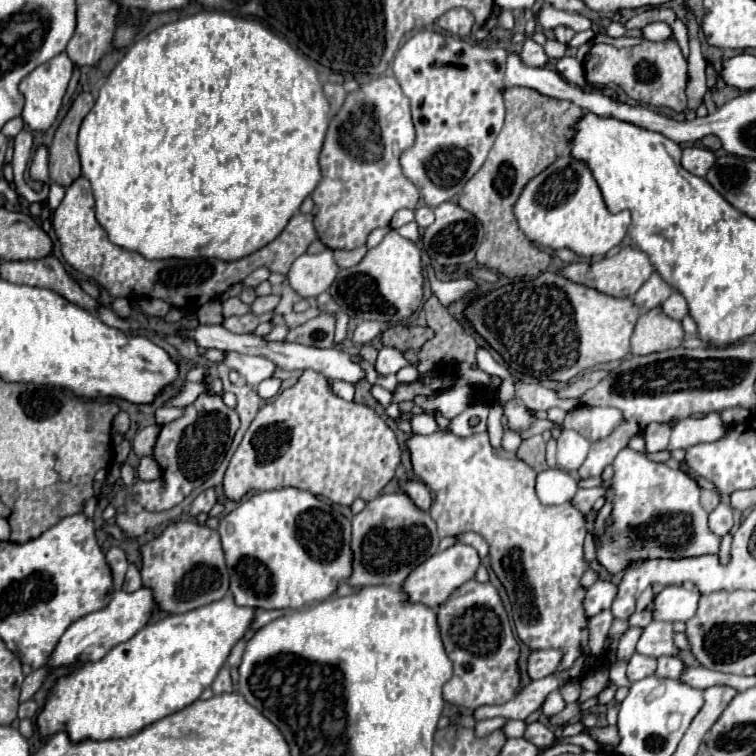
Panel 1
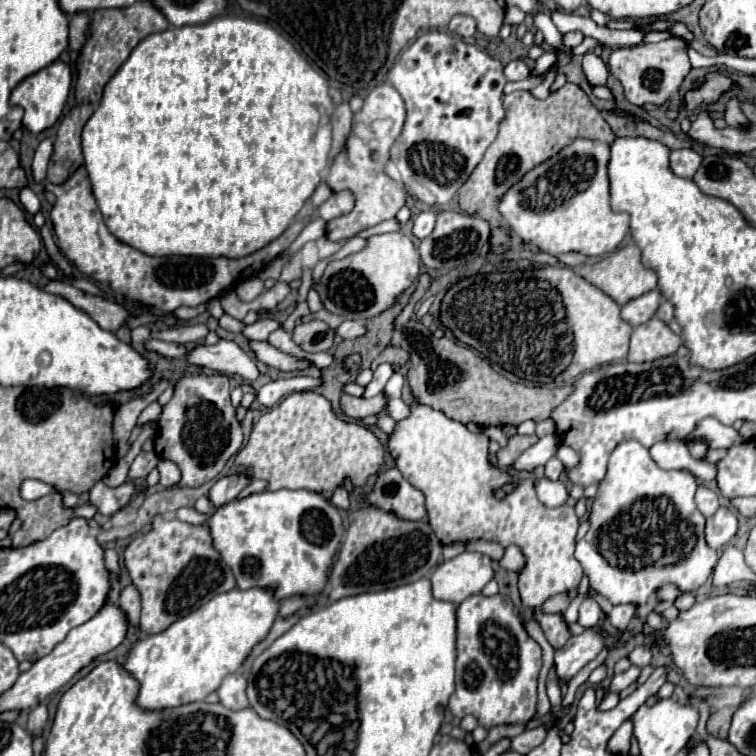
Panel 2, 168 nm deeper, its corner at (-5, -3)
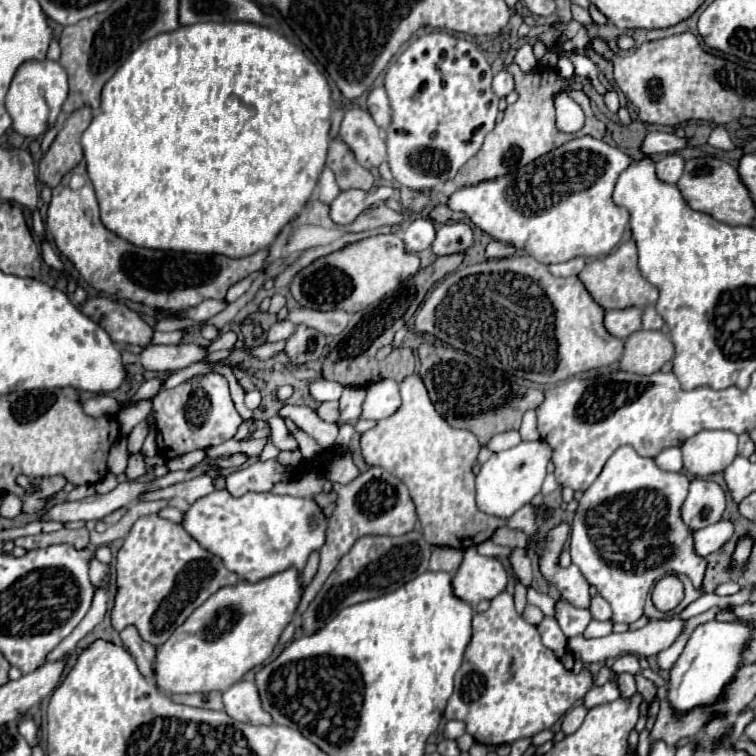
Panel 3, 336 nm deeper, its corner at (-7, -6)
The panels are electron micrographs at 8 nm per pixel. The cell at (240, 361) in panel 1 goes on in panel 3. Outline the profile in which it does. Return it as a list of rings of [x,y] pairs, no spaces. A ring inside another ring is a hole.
[[[175,344],[175,346],[145,346],[141,352],[141,364],[147,370],[175,372],[183,370],[195,362],[205,362],[209,356],[207,346],[201,344]]]

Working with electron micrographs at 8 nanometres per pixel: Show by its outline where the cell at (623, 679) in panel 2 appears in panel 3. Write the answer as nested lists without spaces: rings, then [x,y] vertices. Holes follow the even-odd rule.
[[[609,680],[609,682],[603,684],[603,686],[595,686],[595,688],[591,688],[591,690],[585,694],[583,704],[585,704],[587,708],[593,708],[593,706],[599,706],[599,704],[613,702],[613,700],[617,700],[619,696],[621,696],[621,694],[619,694],[619,686],[617,686],[617,682]]]

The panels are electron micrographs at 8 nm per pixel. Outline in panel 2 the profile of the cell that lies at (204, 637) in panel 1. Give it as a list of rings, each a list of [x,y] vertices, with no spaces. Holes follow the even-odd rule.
[[[231,589],[177,619],[169,629],[137,641],[125,659],[125,669],[141,683],[139,707],[165,709],[203,701],[221,685],[225,675],[243,665],[251,649],[267,637],[277,615],[279,599],[271,589]]]

